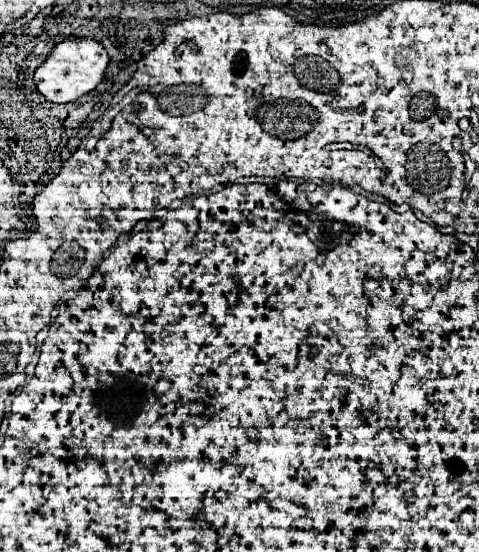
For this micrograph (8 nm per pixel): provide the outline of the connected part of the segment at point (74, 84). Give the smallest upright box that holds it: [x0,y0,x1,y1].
[33,38,109,104]

